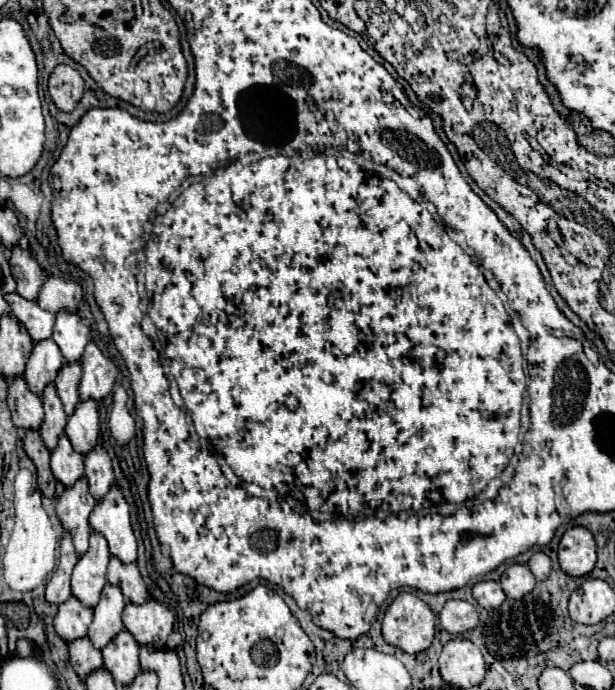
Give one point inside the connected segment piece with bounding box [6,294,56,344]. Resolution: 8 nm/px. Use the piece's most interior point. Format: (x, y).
(38, 323)

